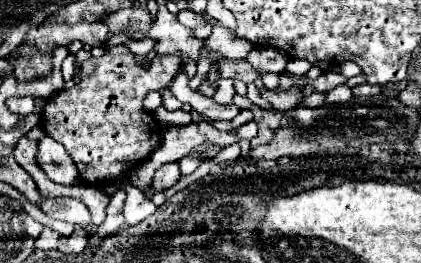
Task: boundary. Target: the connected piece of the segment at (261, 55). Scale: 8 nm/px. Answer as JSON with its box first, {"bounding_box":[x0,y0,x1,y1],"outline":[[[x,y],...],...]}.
{"bounding_box":[246,47,286,73],"outline":[[[254,47],[246,61],[260,73],[284,73],[286,71],[286,55],[277,49],[270,49],[270,47]]]}

